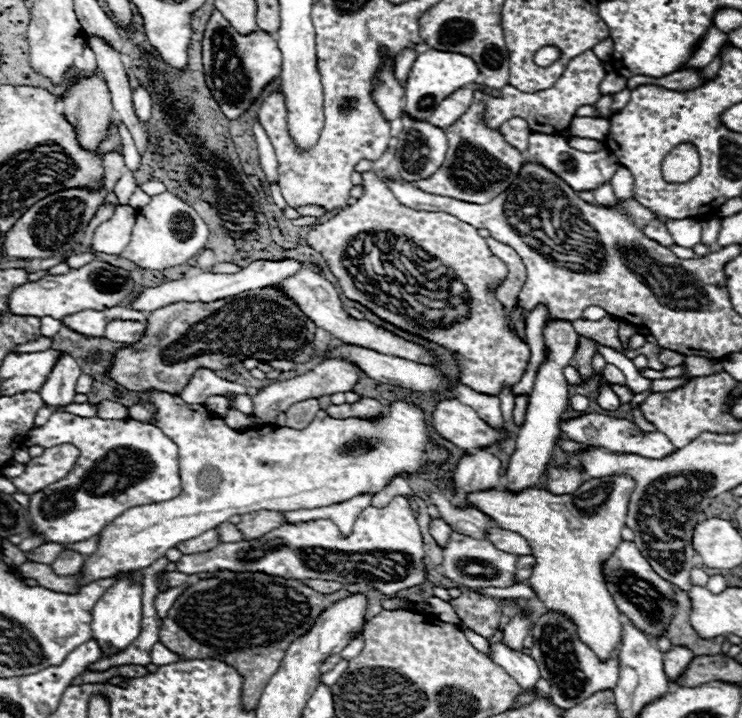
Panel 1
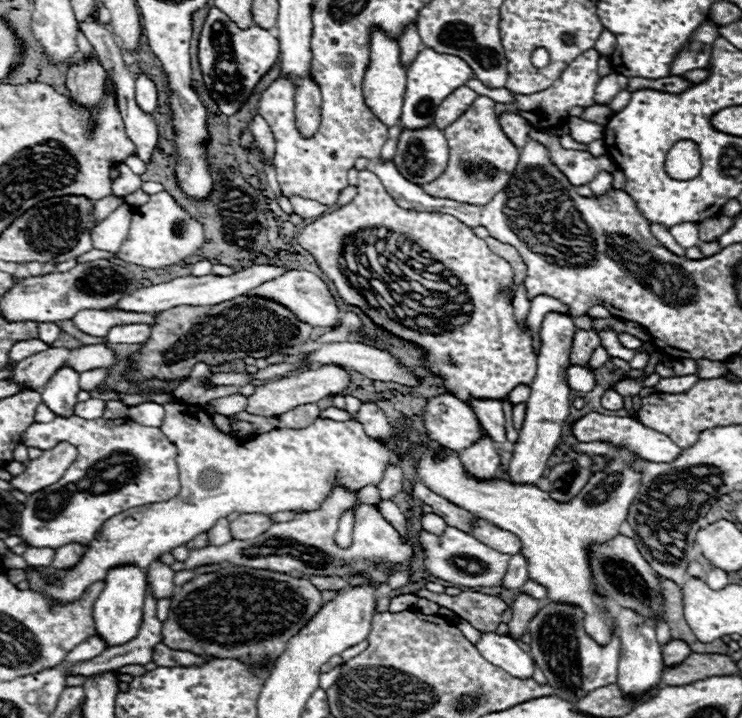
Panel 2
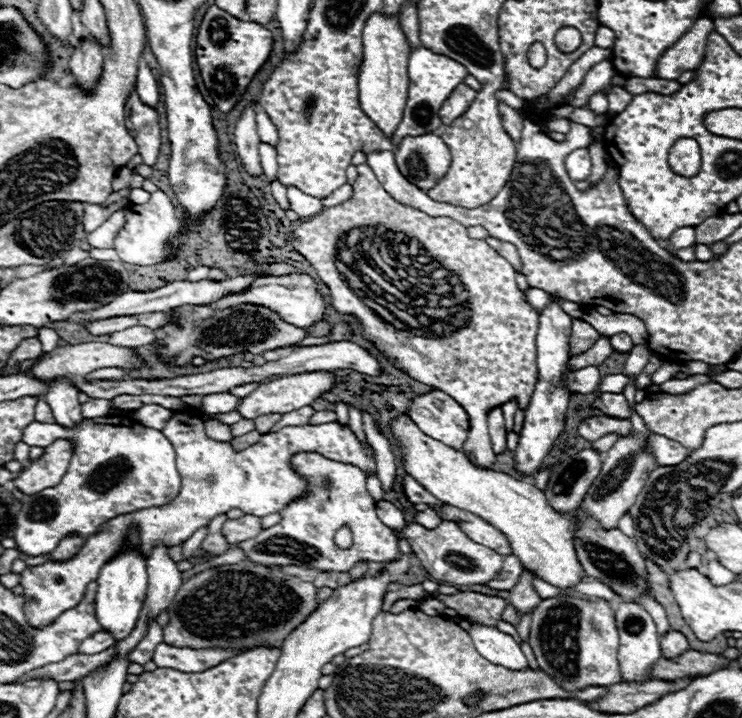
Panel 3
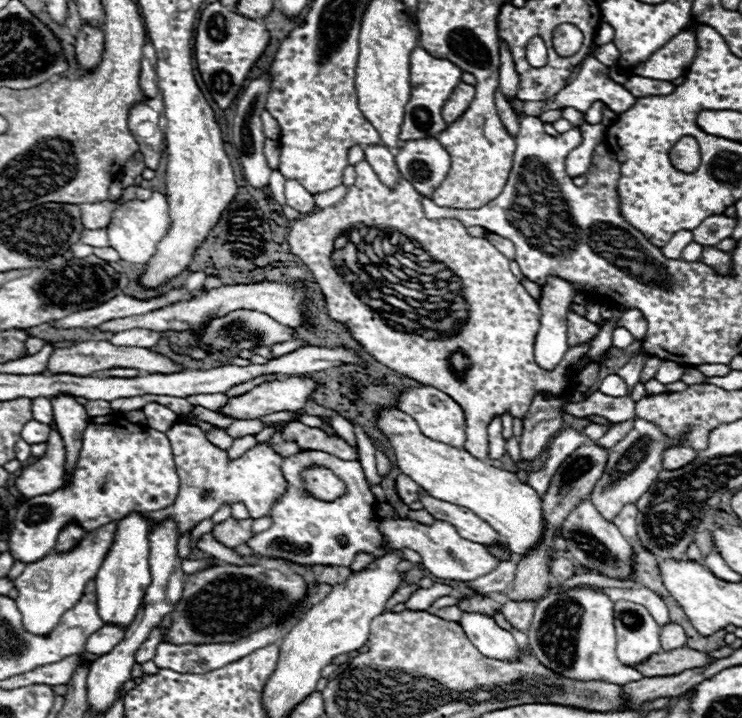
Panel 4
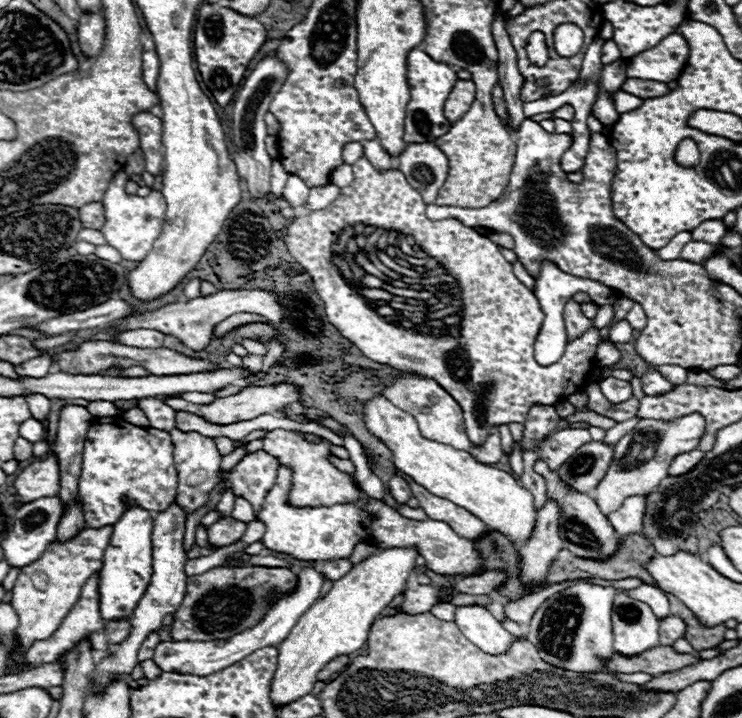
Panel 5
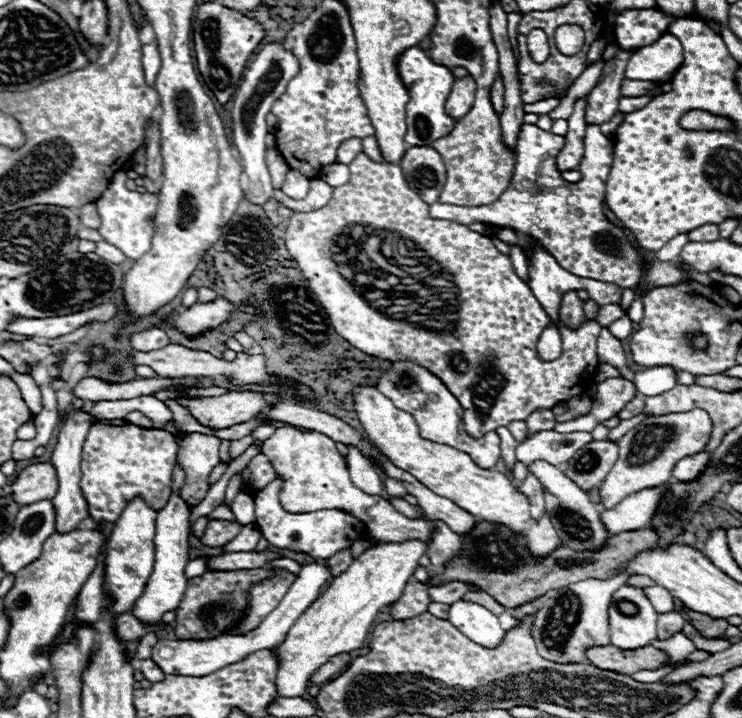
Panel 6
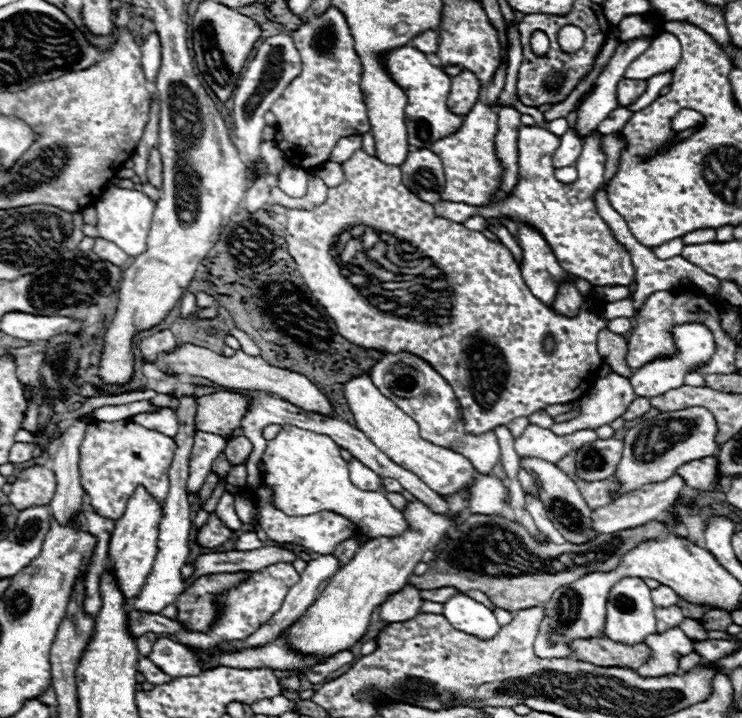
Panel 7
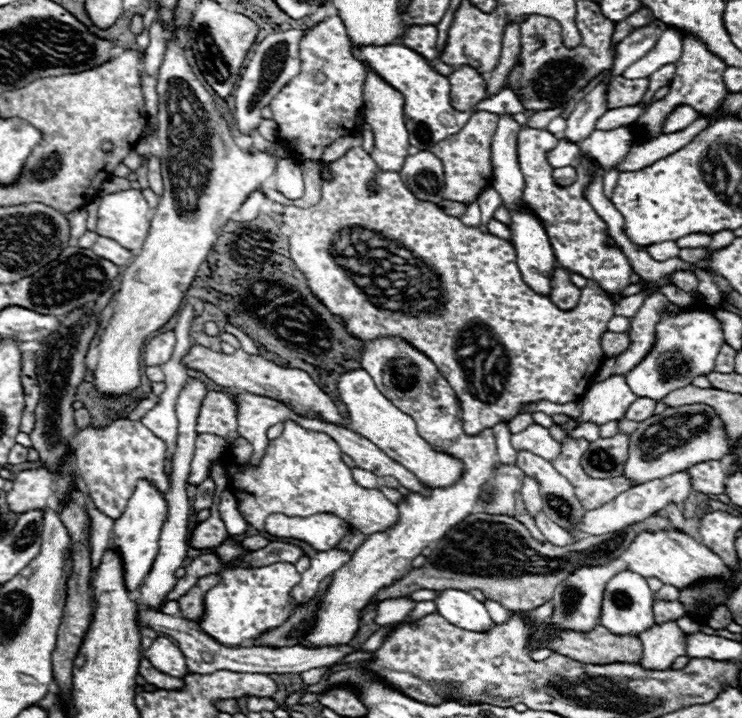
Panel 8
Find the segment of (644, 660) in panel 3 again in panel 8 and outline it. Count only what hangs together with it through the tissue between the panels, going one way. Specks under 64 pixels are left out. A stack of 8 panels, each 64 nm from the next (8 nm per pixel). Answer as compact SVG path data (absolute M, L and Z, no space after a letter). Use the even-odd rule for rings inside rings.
M618 572L604 588L604 598L602 598L602 612L600 612L600 624L608 628L612 634L620 636L638 636L642 630L648 630L654 624L654 614L652 614L652 600L654 592L650 590L648 582L644 576L636 572Z

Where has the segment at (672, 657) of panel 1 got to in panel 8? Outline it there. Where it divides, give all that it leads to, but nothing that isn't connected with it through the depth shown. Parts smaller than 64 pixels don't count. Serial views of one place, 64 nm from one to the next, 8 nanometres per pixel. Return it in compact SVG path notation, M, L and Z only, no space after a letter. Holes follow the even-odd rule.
M656 598L654 604L652 604L652 610L654 610L654 620L656 620L658 624L668 622L668 620L676 620L676 618L680 618L680 616L686 614L684 606L682 606L678 600L666 602L666 600L658 600L658 598Z

